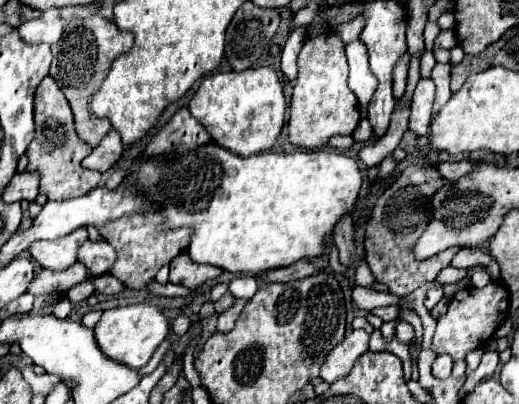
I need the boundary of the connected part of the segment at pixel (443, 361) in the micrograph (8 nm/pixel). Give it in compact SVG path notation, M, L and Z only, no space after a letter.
M439 355L433 363L433 377L447 379L451 375L451 365L453 365L453 361L449 355Z

